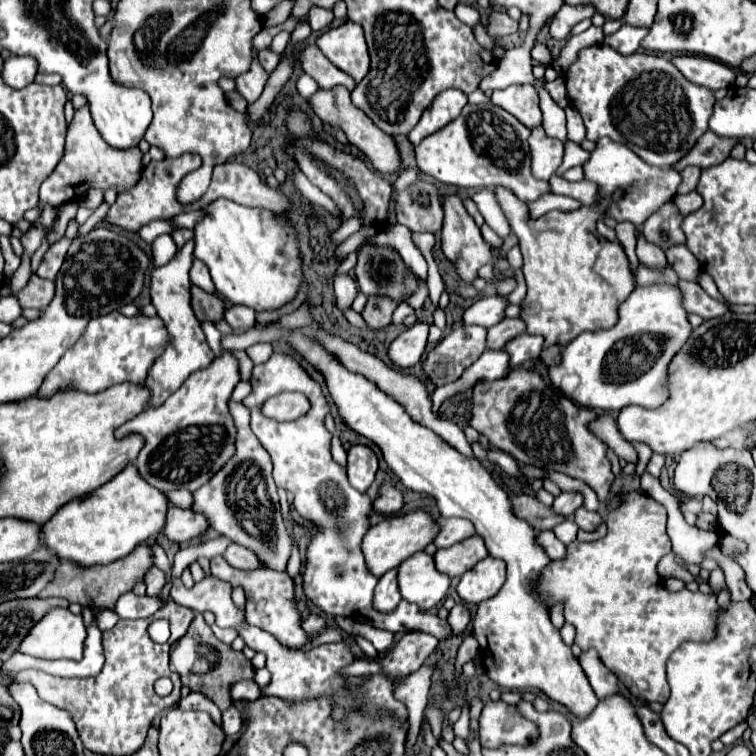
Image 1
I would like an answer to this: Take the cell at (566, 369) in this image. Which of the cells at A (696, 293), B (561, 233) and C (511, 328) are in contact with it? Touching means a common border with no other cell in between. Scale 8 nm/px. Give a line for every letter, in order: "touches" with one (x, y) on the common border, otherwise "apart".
A: touches (682, 298)
B: touches (608, 327)
C: apart

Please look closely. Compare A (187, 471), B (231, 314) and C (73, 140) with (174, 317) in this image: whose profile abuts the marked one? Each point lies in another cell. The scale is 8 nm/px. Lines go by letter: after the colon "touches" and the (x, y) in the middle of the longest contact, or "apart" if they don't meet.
A: touches (183, 382)
B: apart
C: apart

